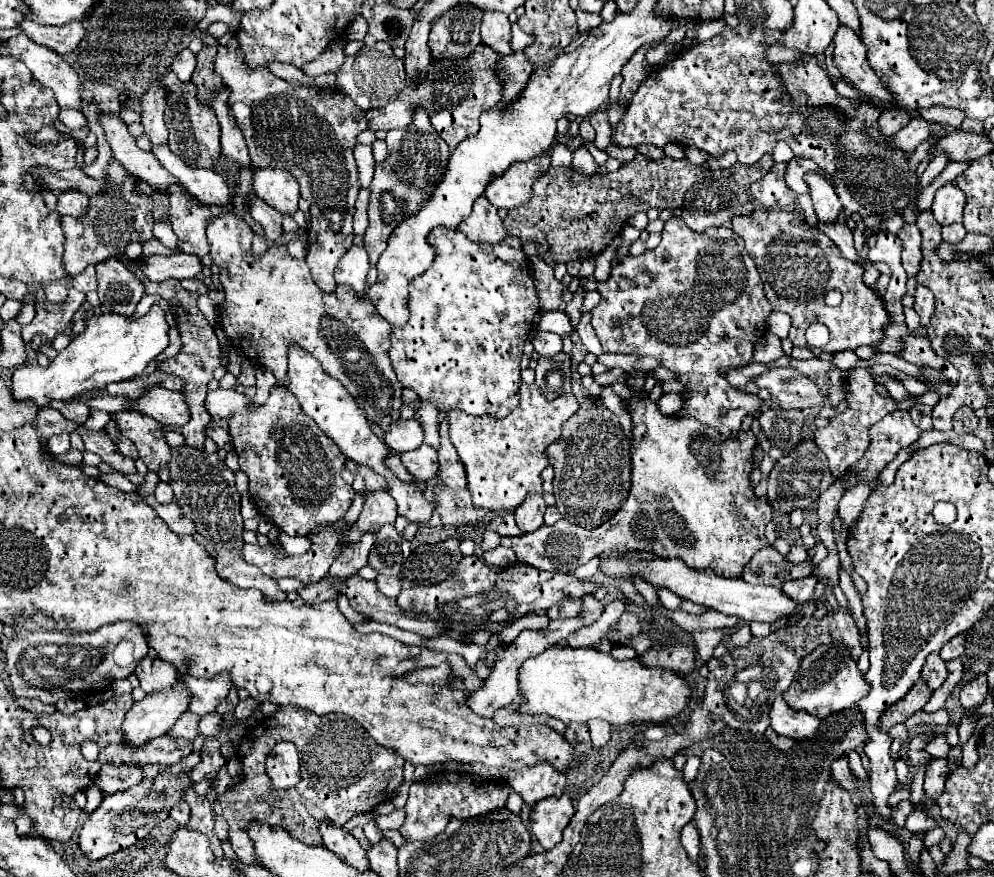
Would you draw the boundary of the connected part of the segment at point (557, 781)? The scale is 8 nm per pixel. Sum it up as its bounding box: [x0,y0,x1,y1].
[508,762,566,806]

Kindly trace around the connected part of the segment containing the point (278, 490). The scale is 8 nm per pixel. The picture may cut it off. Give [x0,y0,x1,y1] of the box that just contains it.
[204,386,354,536]

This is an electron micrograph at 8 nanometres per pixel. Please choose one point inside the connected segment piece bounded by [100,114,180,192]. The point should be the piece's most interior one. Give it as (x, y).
(144, 165)

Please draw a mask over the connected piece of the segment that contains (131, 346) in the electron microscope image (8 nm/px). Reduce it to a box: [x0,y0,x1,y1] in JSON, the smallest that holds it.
[12,306,168,408]

